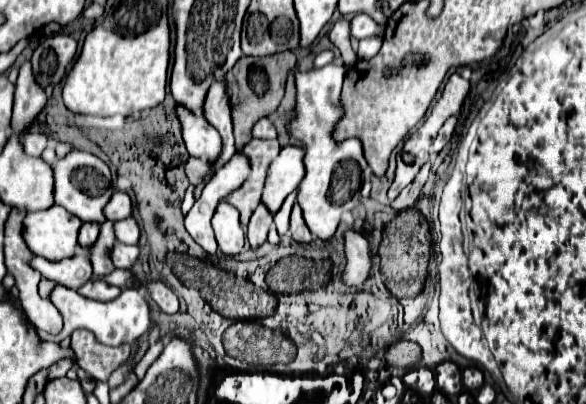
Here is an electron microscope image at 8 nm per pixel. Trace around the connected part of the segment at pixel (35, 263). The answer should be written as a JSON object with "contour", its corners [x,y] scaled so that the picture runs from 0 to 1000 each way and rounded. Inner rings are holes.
{"contour":[[[135,619],[125,639],[111,639],[101,649],[84,649],[70,634],[60,634],[53,644],[53,658],[70,673],[70,683],[94,693],[121,718],[135,718],[142,703],[148,703],[159,688],[155,644],[148,644],[148,624]]]}

